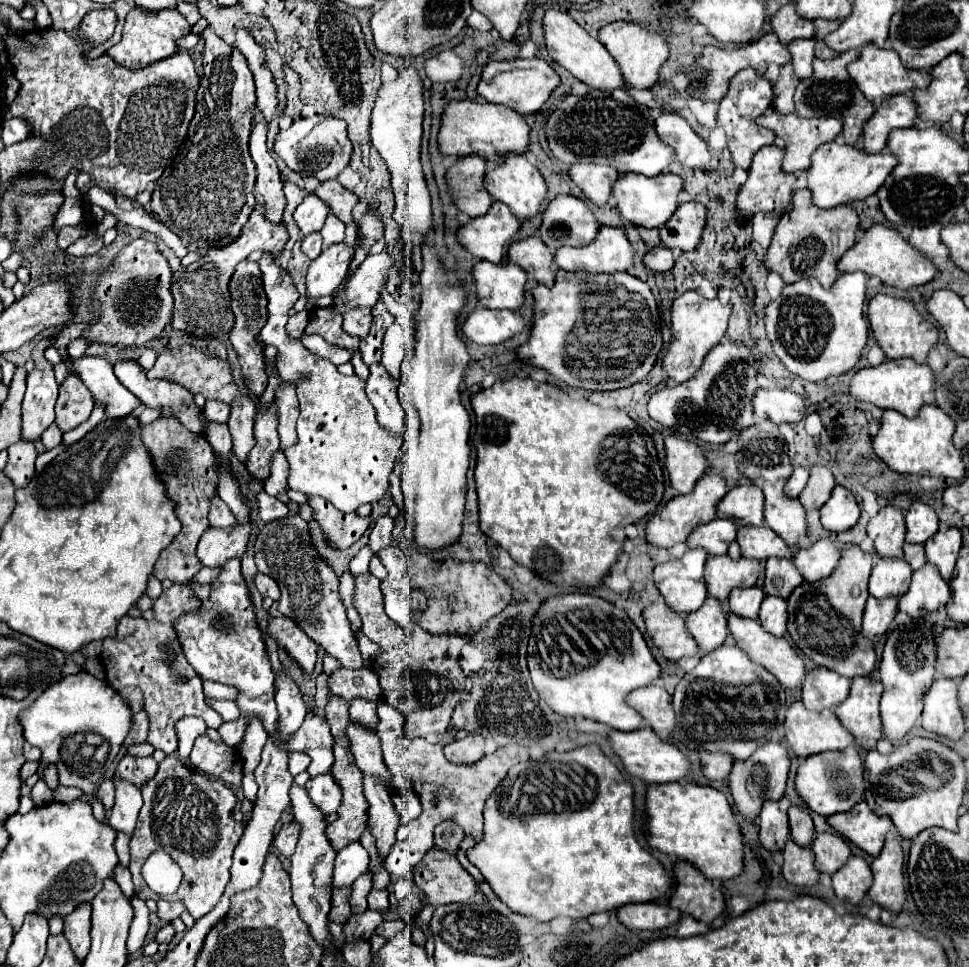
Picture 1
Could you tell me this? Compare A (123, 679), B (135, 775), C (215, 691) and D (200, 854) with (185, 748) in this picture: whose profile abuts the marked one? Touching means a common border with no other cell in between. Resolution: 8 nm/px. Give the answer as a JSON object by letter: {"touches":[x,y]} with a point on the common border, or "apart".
{"A":{"touches":[180,720]},"B":"apart","C":"apart","D":{"touches":[180,758]}}

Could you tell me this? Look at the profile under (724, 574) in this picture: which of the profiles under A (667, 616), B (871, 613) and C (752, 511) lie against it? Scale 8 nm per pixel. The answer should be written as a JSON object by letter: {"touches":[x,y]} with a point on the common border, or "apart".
{"A":"apart","B":"apart","C":"apart"}

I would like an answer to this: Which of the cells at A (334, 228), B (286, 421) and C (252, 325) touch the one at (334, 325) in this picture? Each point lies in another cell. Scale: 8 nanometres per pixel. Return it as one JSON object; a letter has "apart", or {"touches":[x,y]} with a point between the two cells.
{"A":"apart","B":"apart","C":"apart"}

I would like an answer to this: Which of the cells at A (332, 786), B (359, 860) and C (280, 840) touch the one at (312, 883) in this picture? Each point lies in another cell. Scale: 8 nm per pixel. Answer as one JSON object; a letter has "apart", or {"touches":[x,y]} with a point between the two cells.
{"A":{"touches":[313,801]},"B":{"touches":[332,870]},"C":{"touches":[297,837]}}

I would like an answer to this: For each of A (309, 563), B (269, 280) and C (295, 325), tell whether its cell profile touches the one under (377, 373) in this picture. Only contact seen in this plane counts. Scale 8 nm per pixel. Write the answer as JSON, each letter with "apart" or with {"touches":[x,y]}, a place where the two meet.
{"A":"apart","B":{"touches":[376,415]},"C":"apart"}

